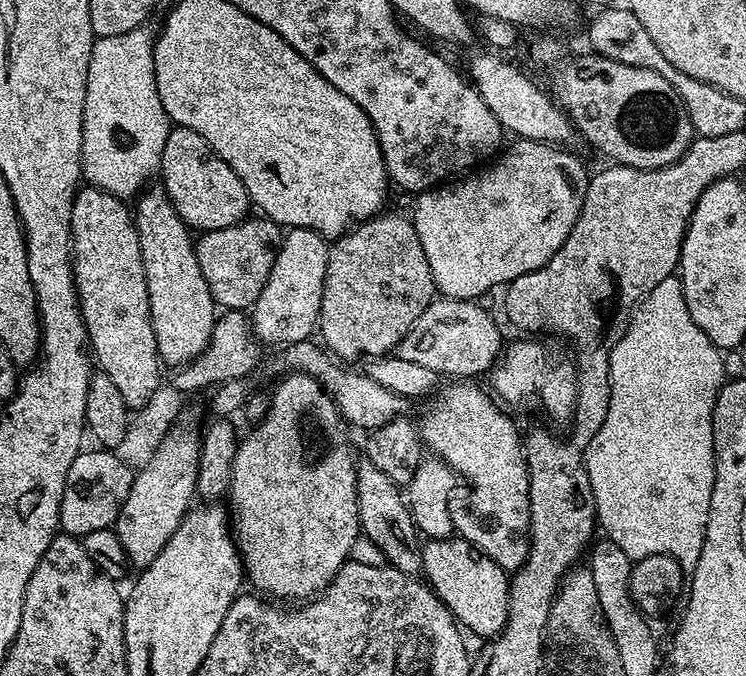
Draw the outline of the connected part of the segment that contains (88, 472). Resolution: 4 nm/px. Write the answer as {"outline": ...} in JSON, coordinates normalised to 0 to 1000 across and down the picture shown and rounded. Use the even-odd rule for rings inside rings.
{"outline":[[[146,664],[110,666],[90,697],[80,744],[80,781],[87,791],[111,796],[121,787],[154,777],[164,744],[178,717],[181,697]]]}

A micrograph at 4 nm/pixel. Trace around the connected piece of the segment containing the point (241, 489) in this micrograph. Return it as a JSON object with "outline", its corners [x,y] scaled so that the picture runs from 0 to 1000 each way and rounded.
{"outline":[[[387,549],[375,565],[362,580],[359,611],[328,651],[326,646],[320,652],[311,716],[303,734],[311,738],[308,780],[318,818],[327,830],[331,862],[338,862],[345,877],[375,891],[412,891],[438,870],[468,827],[476,799],[485,791],[477,735],[480,686],[472,682],[472,657],[466,652],[469,629],[434,571],[408,550],[394,549]]]}

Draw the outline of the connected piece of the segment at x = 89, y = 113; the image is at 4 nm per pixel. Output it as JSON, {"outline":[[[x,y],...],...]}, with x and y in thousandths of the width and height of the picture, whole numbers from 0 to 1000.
{"outline":[[[198,38],[169,50],[135,53],[123,67],[107,251],[122,277],[142,281],[168,299],[186,291],[200,271],[197,266],[210,259],[228,194],[217,145],[212,145],[205,70],[206,47]]]}

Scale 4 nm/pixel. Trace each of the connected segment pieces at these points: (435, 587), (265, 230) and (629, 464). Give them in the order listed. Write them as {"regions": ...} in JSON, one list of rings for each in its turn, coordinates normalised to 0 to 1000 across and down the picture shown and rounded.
{"regions":[[[[602,796],[599,799],[575,797],[571,808],[564,809],[566,852],[570,852],[572,868],[583,876],[599,904],[606,907],[606,916],[613,925],[629,929],[638,941],[658,944],[666,941],[681,919],[681,865],[684,862],[682,848],[677,846],[664,834],[654,822],[649,822],[639,811],[634,811],[621,796]]],[[[328,322],[314,334],[272,345],[260,361],[276,423],[282,423],[282,435],[300,459],[336,457],[367,393],[370,368],[378,354],[377,333],[358,322],[338,324]]],[[[905,407],[887,411],[887,417],[882,417],[882,423],[877,423],[877,429],[863,433],[855,459],[849,460],[836,487],[836,499],[816,519],[818,607],[812,607],[812,624],[807,624],[802,642],[796,642],[796,648],[790,654],[783,670],[783,694],[791,707],[791,719],[798,737],[800,774],[806,786],[849,831],[863,828],[871,822],[895,821],[903,824],[920,849],[925,849],[936,834],[936,824],[941,817],[941,802],[945,796],[945,778],[950,766],[952,731],[957,725],[957,707],[960,706],[954,614],[962,583],[973,567],[971,533],[965,527],[969,527],[966,516],[958,515],[952,506],[952,500],[946,500],[946,494],[941,494],[941,488],[936,488],[930,470],[925,470],[925,459],[920,459],[917,430]]]]}

